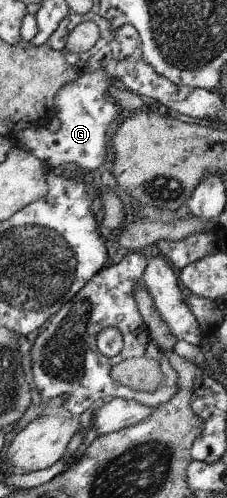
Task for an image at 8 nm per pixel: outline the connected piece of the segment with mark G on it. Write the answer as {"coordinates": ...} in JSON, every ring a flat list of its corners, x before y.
{"coordinates":[[104,69,96,73,79,74,74,81,64,85,54,97,55,116,60,121,58,131,46,127,31,126,18,136,20,146,32,152,38,159,44,160,50,169,66,163,74,163,79,168,91,170,112,159,108,145,108,127,118,119,121,107,110,96,113,86,112,77]]}

